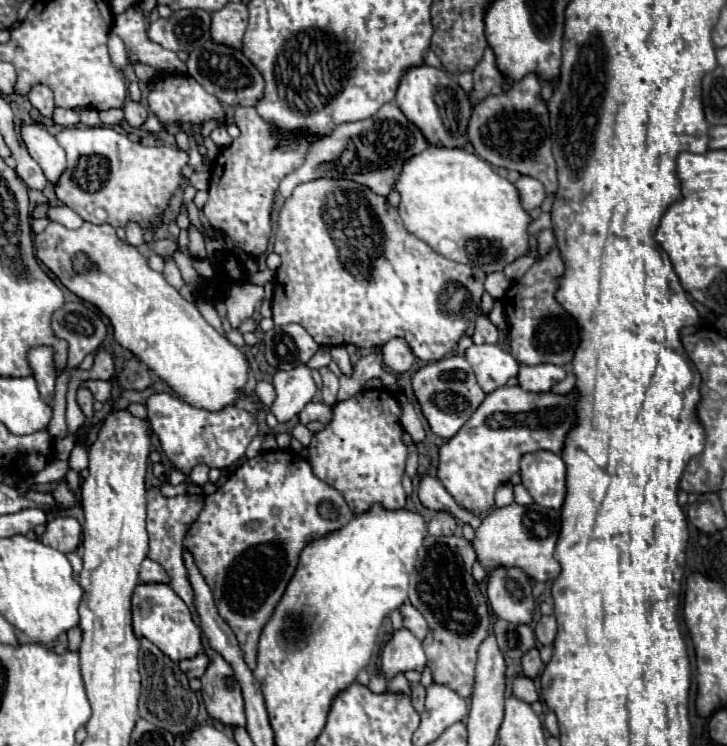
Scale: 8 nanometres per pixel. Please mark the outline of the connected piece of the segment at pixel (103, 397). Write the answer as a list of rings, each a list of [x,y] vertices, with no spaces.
[[[89,380],[89,382],[85,382],[83,386],[89,388],[89,390],[93,392],[95,400],[99,400],[99,402],[103,402],[103,404],[111,398],[111,382],[103,382],[103,380]]]

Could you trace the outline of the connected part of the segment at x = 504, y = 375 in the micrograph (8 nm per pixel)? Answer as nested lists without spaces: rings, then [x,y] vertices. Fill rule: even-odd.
[[[471,344],[465,350],[465,358],[469,360],[477,382],[485,392],[493,392],[505,386],[505,382],[517,376],[519,370],[517,360],[499,344]]]

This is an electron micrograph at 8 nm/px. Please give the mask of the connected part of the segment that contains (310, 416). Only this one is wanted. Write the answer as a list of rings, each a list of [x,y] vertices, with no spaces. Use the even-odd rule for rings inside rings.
[[[309,402],[309,404],[303,408],[303,412],[299,414],[299,422],[301,422],[301,424],[307,424],[307,422],[311,422],[311,420],[319,420],[319,422],[323,422],[323,424],[329,424],[331,418],[333,418],[333,412],[331,412],[331,408],[329,408],[327,404],[323,404],[323,402]]]

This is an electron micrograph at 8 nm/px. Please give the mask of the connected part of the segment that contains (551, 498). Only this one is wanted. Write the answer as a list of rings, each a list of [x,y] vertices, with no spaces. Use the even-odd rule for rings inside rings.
[[[539,450],[521,458],[523,486],[543,508],[559,510],[565,500],[565,462],[559,454]]]

